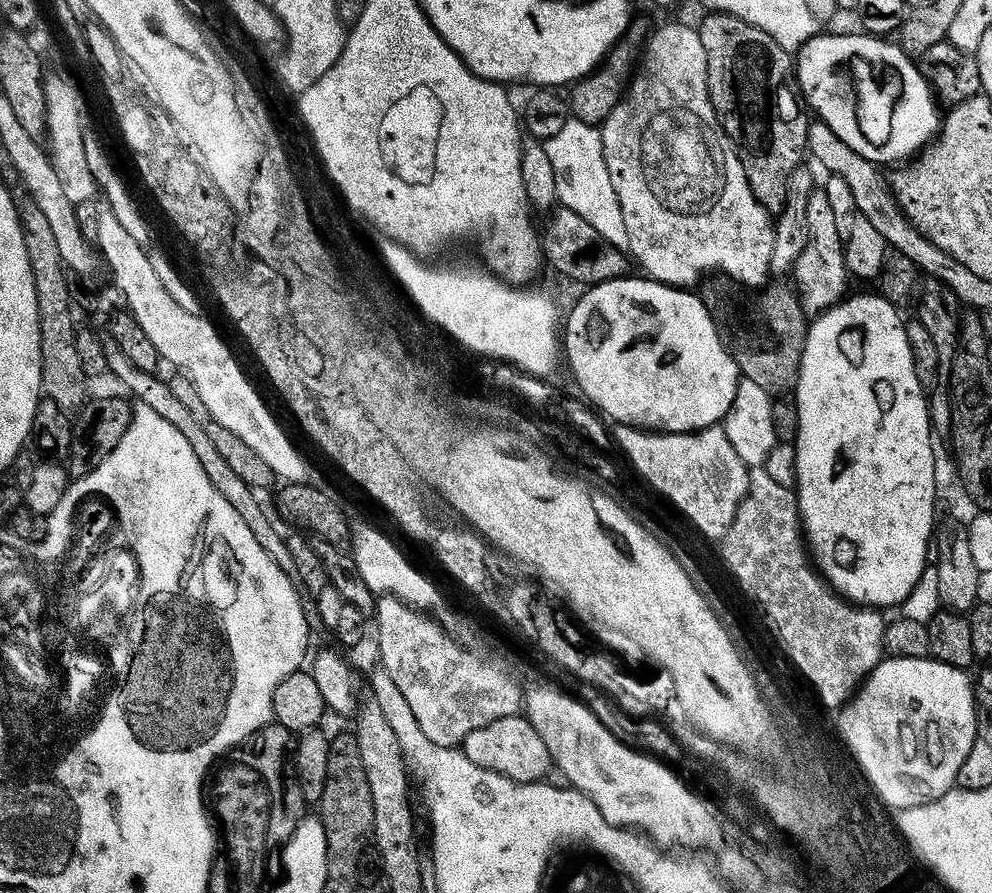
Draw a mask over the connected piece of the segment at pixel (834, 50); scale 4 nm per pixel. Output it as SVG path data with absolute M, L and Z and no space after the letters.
M856 32L817 34L801 46L794 56L794 80L799 95L809 109L812 107L816 111L818 119L826 122L826 126L830 126L830 130L850 146L850 150L862 154L862 158L877 166L907 161L915 157L940 130L942 112L936 109L937 97L928 87L917 61L907 56L899 43L887 44L884 41L887 39L879 35Z

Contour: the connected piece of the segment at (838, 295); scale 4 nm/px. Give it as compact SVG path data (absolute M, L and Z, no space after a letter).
M814 190L810 194L810 202L806 202L806 230L808 241L806 250L802 250L802 254L798 256L794 269L794 288L805 313L819 314L845 299L850 283L848 267L844 261L844 242L838 236L833 208L830 207L829 199L822 190Z

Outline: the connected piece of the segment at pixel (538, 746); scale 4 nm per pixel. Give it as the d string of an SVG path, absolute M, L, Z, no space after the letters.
M517 714L498 718L478 730L466 734L462 751L465 758L474 762L474 766L497 772L507 780L514 780L517 784L534 784L545 779L548 768L553 767L552 755L546 748L546 742L538 736L538 730L528 720L527 715Z

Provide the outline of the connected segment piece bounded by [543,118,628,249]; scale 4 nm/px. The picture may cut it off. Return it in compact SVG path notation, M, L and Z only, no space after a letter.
M569 118L566 126L554 134L554 138L543 141L548 151L550 163L554 168L554 181L557 182L559 203L565 208L574 210L608 244L618 249L627 245L626 222L622 222L622 210L618 206L618 198L614 194L614 186L610 186L610 174L606 170L606 162L602 154L602 138L599 127L587 125L575 118Z

